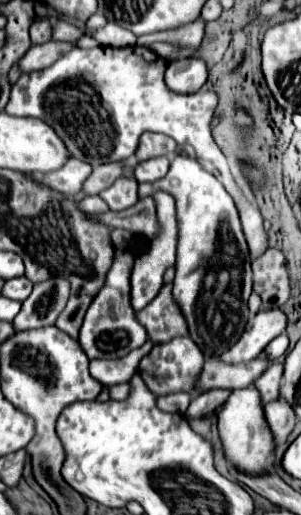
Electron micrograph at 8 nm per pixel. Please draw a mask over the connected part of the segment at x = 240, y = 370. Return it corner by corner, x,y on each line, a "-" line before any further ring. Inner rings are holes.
206,359
202,373
198,375
198,385
194,385
194,395
200,395
210,389
240,389
252,385
252,381
260,377
266,367
266,359
256,359
240,365
228,365
220,359

